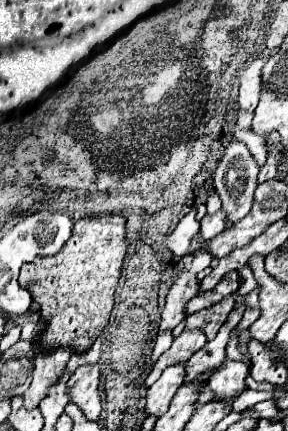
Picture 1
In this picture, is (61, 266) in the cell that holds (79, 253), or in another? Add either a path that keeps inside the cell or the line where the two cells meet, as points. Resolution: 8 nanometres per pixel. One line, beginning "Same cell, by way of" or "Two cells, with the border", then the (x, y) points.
Same cell, by way of (70, 263)

